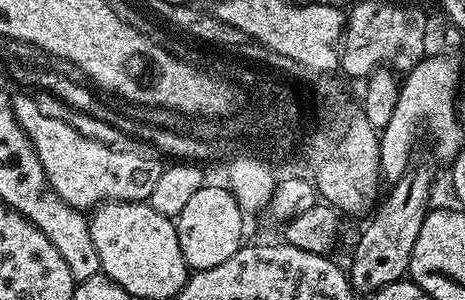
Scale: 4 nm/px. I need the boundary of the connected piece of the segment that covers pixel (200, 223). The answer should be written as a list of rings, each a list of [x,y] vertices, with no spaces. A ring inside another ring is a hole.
[[[205,183],[186,202],[185,209],[175,219],[180,251],[191,271],[218,266],[232,258],[244,244],[244,213],[229,189],[220,184]]]

